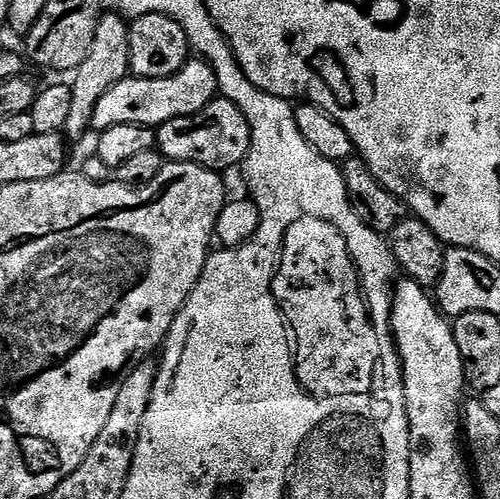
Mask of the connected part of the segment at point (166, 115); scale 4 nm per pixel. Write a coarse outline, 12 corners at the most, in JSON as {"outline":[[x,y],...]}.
{"outline":[[213,67],[128,75],[93,107],[91,129],[158,127],[215,100]]}

